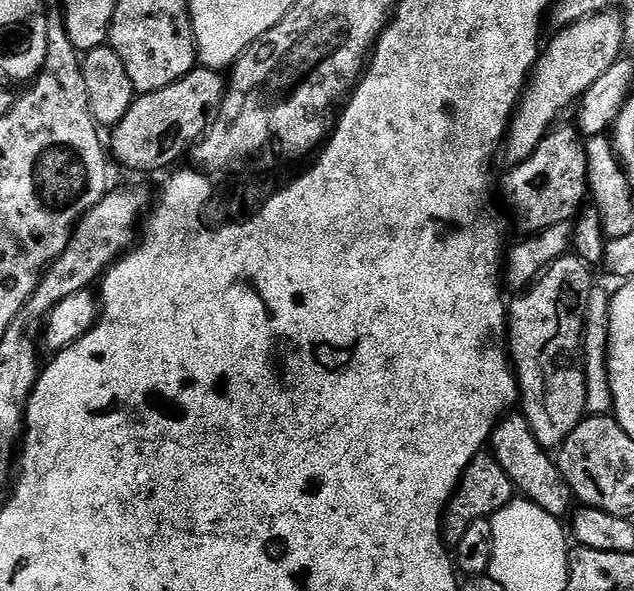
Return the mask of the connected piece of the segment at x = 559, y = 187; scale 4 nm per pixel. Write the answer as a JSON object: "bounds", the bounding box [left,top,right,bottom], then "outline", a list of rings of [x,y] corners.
{"bounds":[500,127,589,234],"outline":[[[554,127],[545,133],[539,146],[526,160],[512,165],[513,169],[506,174],[502,184],[500,181],[500,195],[501,192],[505,195],[518,226],[525,234],[536,234],[551,226],[570,223],[582,211],[581,203],[584,200],[586,203],[589,196],[589,167],[585,143],[576,127]]]}

